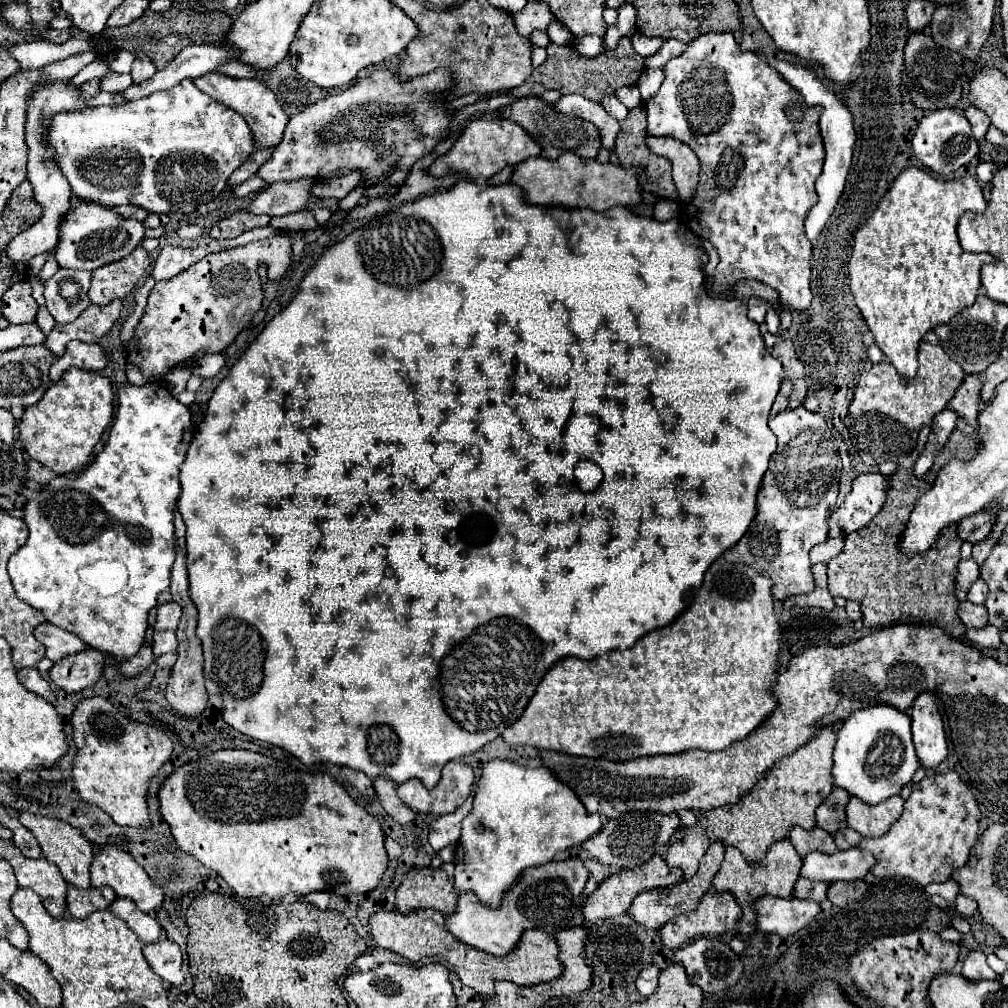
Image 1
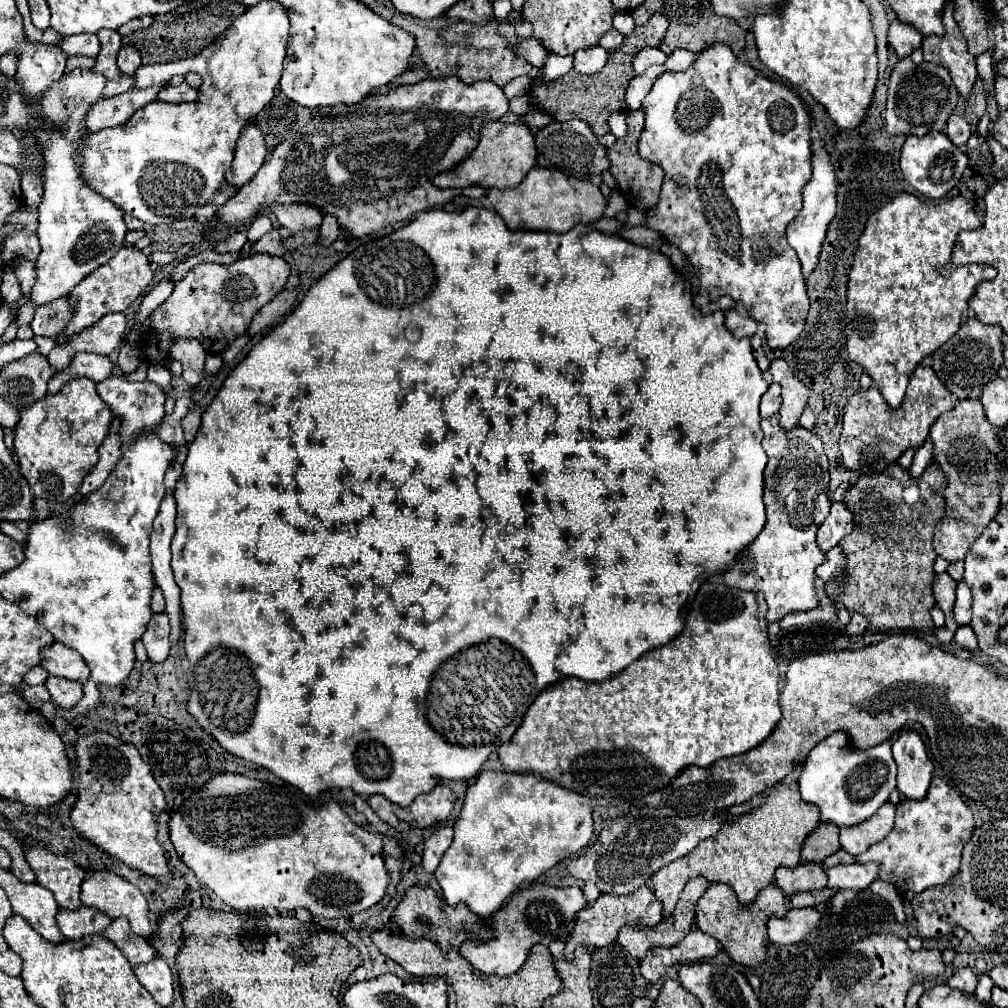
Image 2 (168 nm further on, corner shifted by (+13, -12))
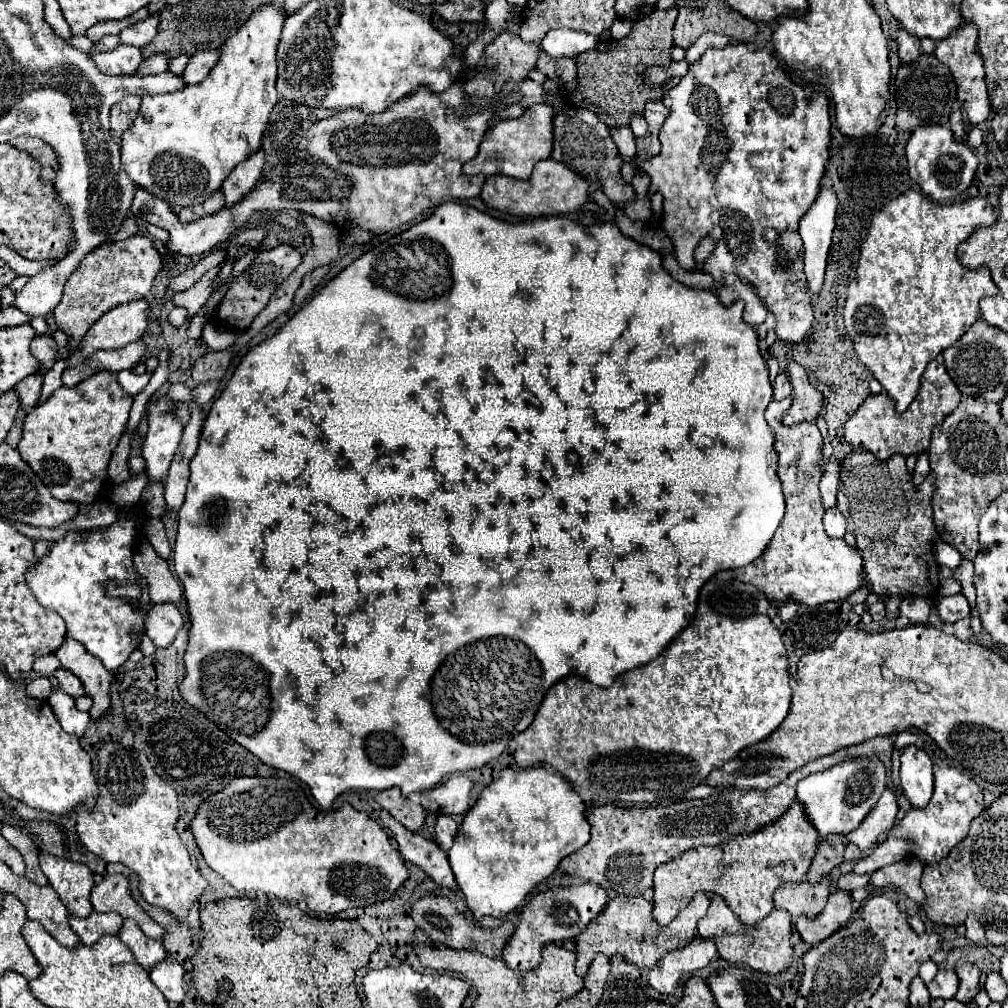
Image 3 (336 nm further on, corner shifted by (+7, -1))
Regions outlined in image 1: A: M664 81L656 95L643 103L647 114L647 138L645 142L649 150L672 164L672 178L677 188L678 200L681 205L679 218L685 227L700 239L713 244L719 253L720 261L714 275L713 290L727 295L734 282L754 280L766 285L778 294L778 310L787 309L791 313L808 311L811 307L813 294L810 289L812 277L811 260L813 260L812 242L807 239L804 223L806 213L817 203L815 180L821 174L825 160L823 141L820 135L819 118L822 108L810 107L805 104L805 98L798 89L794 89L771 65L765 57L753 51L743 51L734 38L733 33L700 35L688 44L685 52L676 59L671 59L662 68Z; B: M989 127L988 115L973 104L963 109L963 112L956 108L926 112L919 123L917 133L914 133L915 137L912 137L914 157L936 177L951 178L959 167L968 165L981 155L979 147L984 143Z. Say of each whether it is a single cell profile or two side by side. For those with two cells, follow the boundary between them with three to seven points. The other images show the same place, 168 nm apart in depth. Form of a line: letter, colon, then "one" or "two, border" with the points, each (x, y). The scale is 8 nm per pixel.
A: two, border (647, 134), (676, 139), (686, 144), (697, 157), (697, 182), (689, 200), (681, 205)
B: two, border (963, 112), (962, 114), (970, 125), (971, 135), (980, 143)

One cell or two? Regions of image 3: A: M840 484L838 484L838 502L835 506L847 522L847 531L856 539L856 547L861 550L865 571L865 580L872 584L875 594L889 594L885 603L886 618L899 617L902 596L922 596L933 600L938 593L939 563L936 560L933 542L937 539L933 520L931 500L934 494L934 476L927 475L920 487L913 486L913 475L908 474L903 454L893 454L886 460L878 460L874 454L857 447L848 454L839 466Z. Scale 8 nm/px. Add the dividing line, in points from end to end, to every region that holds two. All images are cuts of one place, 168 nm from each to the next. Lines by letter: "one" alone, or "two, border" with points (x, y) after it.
A: one

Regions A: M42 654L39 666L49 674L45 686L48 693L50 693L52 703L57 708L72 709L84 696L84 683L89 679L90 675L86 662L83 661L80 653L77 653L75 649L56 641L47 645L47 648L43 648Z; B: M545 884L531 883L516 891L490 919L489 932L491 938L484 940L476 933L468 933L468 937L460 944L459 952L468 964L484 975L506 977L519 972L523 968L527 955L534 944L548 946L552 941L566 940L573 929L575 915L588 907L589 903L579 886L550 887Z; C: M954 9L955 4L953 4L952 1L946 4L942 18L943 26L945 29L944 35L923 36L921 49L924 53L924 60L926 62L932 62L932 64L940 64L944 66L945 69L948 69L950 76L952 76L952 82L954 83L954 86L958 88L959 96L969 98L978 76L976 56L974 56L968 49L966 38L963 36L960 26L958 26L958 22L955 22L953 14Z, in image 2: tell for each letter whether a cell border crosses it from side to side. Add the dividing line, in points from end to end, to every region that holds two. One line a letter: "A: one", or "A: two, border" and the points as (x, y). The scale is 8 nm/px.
A: two, border (49, 676), (61, 676), (78, 680), (83, 684)
B: one
C: one

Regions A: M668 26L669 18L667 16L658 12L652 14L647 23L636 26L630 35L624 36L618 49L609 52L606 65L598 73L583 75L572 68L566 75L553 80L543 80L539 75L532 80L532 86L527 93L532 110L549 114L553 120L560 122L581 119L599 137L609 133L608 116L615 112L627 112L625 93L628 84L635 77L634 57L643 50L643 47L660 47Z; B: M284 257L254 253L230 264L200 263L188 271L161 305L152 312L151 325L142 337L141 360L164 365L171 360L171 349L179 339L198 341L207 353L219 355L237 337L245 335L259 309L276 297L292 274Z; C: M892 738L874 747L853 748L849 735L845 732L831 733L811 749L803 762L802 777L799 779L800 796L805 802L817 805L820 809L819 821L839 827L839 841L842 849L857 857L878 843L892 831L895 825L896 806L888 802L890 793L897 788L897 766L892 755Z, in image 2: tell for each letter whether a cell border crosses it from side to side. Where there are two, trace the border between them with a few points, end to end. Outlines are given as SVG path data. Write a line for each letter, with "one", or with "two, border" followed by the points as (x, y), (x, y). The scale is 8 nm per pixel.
A: one
B: one
C: two, border (887, 802), (884, 802), (869, 817), (858, 824), (843, 825), (839, 828)

